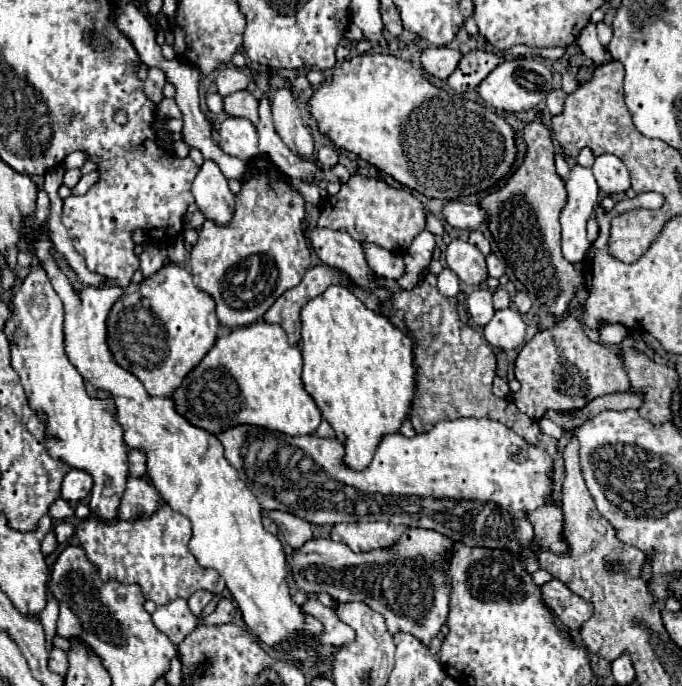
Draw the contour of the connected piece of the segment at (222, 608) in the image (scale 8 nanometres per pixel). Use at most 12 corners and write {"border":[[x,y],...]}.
{"border":[[222,598],[210,616],[200,624],[228,624],[236,614],[234,604]]}

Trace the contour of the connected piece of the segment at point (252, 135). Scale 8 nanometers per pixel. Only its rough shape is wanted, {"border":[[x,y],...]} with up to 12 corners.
{"border":[[226,118],[222,152],[250,162],[258,156],[258,134],[246,118]]}

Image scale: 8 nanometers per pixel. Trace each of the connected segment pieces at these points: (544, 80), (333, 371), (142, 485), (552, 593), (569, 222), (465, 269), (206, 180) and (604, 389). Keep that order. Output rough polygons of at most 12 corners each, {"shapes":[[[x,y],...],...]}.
{"shapes":[[[534,58],[498,64],[478,86],[486,106],[526,112],[552,90]],[[330,286],[302,308],[302,382],[370,466],[414,404],[412,340]],[[128,476],[120,520],[144,518],[160,506],[158,490]],[[552,578],[540,586],[544,604],[570,630],[590,616],[592,604]],[[570,170],[560,214],[562,254],[580,262],[590,248],[586,220],[600,196],[592,170]],[[452,240],[446,262],[464,284],[488,278],[484,254]],[[212,160],[192,184],[198,210],[218,226],[234,218],[234,194]],[[568,316],[526,342],[514,366],[518,410],[574,412],[628,390],[612,350]]]}

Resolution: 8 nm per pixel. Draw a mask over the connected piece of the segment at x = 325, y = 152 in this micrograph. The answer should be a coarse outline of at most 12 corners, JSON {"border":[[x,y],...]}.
{"border":[[328,146],[318,150],[318,164],[332,168],[338,164],[338,154]]}

